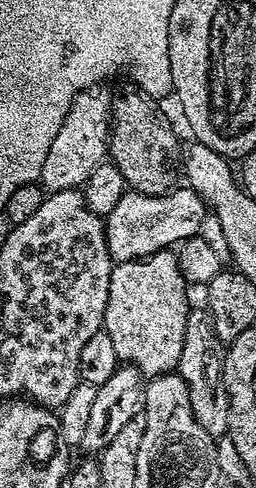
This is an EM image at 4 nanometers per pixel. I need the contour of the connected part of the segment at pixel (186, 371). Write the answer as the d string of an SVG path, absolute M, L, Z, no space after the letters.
M202 307L191 308L186 314L184 344L176 369L189 389L189 403L197 424L215 439L227 434L228 401L225 388L221 384L224 359L224 345L211 327L209 312Z

